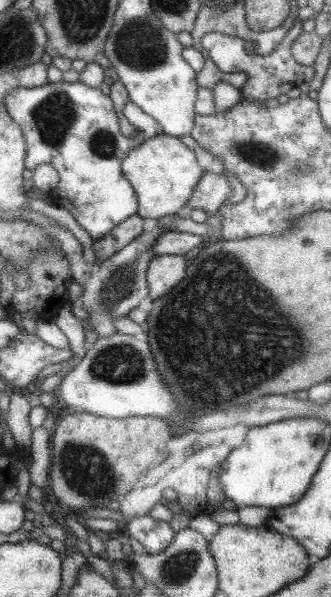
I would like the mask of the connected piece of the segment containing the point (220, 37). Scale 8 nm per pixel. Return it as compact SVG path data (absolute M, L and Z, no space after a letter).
M295 18L295 22L285 33L283 40L275 46L275 50L267 56L255 54L248 48L244 41L227 36L219 32L207 32L201 36L201 46L207 51L207 55L213 61L214 66L223 73L243 72L248 78L240 88L241 98L262 103L267 98L276 98L280 84L289 84L293 88L303 82L309 82L313 78L313 70L309 66L302 66L291 56L290 46L296 36L302 33L302 21Z

